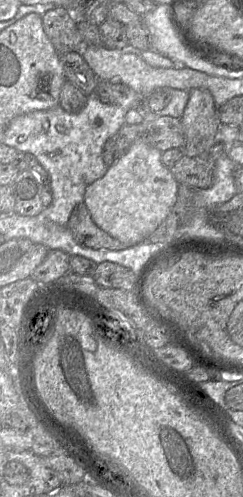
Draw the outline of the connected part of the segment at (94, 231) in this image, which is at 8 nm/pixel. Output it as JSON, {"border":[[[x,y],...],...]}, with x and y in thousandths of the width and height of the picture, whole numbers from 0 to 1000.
{"border":[[[346,404],[305,416],[272,455],[313,487],[337,495],[436,503],[527,499],[523,491],[461,477],[387,449]]]}

